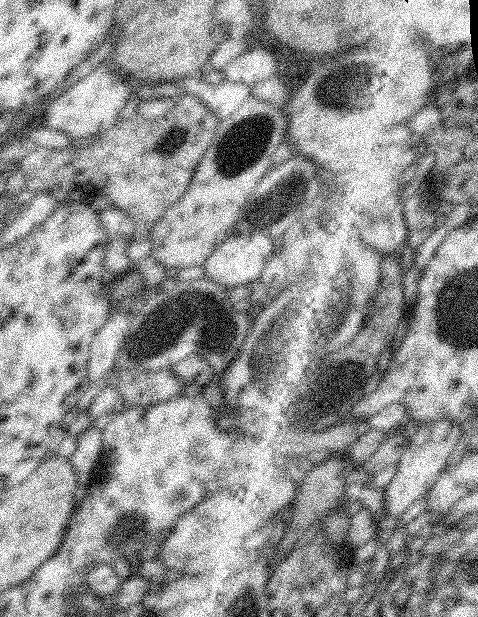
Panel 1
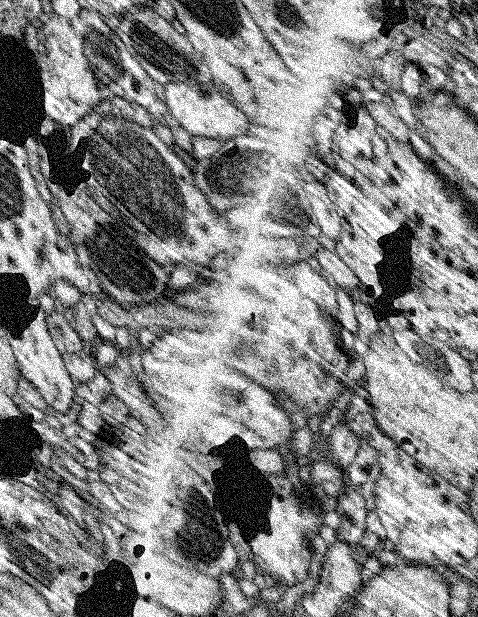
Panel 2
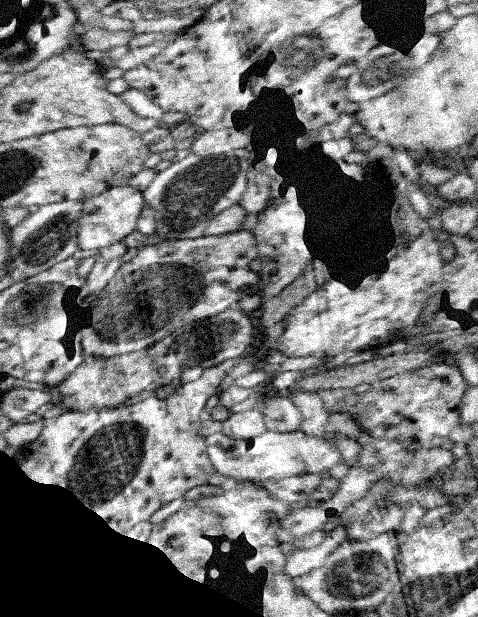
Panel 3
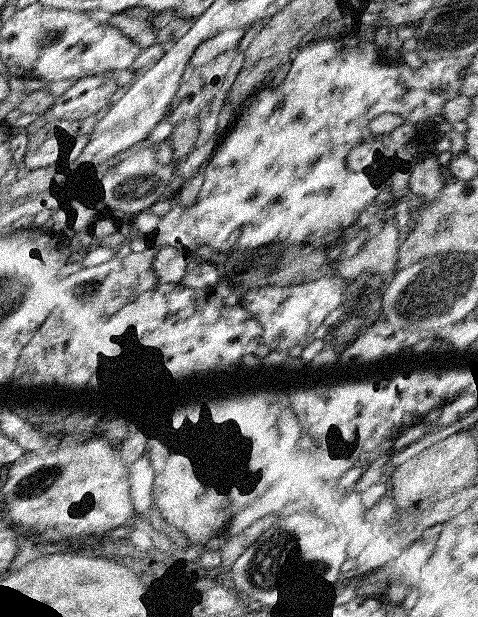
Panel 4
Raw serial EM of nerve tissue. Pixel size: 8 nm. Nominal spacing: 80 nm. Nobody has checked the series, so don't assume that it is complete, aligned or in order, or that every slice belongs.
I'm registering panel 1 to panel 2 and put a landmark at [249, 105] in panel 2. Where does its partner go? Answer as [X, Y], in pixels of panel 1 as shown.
[210, 242]

